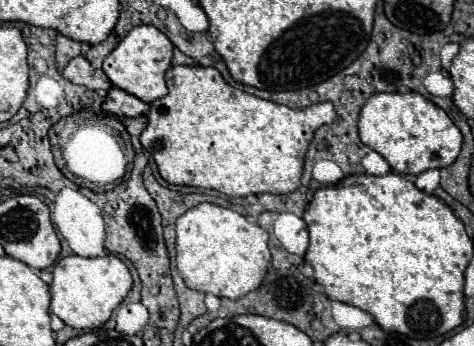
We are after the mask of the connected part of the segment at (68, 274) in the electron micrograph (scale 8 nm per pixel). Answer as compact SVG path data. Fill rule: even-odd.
M67 256L61 258L53 266L53 282L51 282L51 314L59 316L67 326L77 330L95 330L103 326L111 312L123 302L133 286L131 274L123 260L117 256L97 256L97 258L81 258Z

